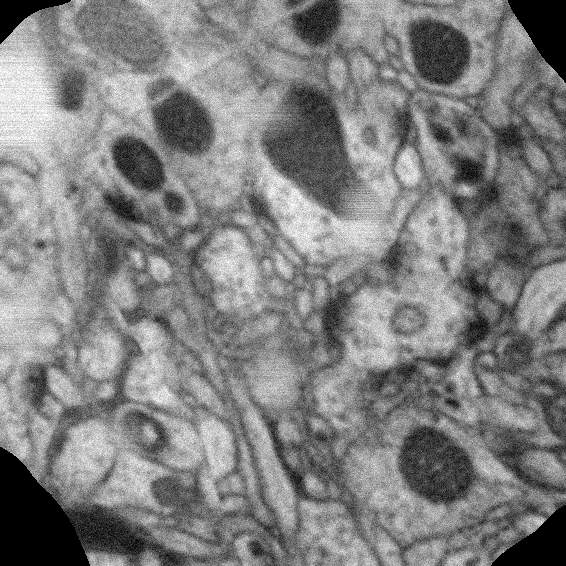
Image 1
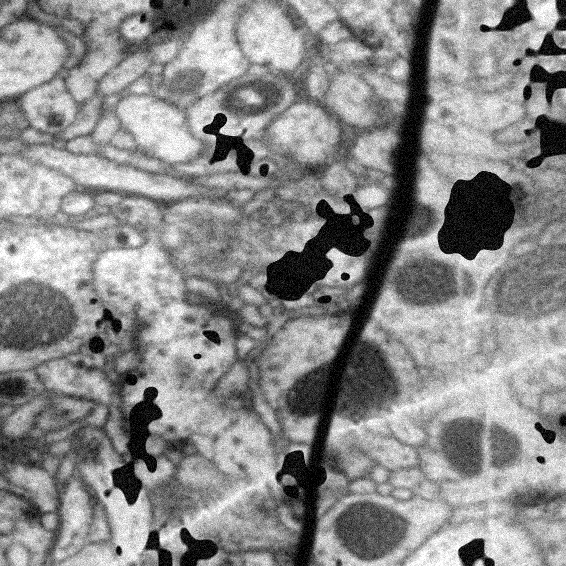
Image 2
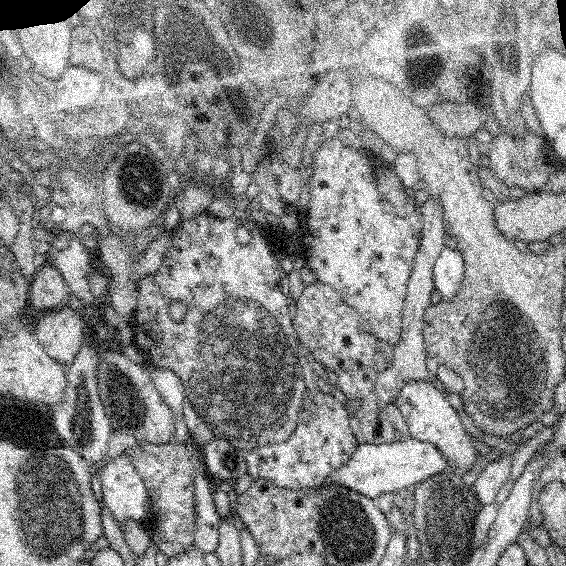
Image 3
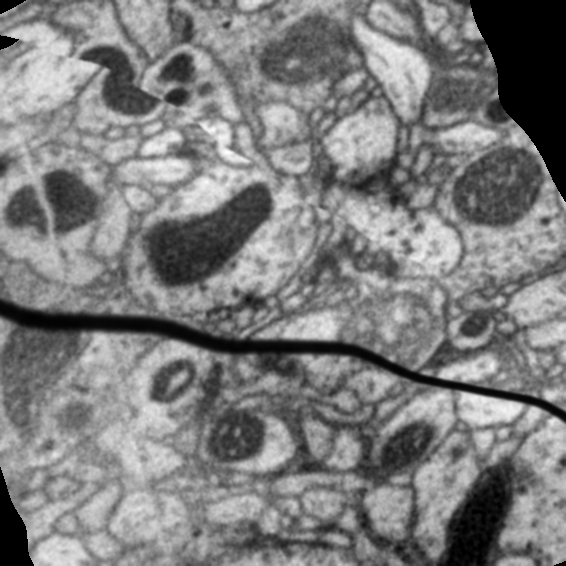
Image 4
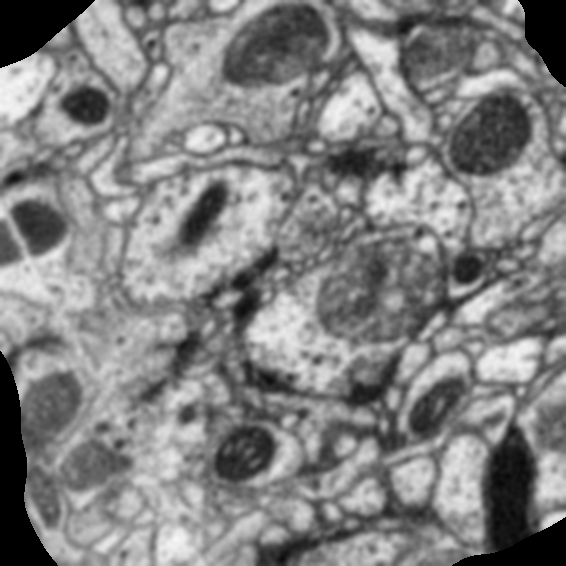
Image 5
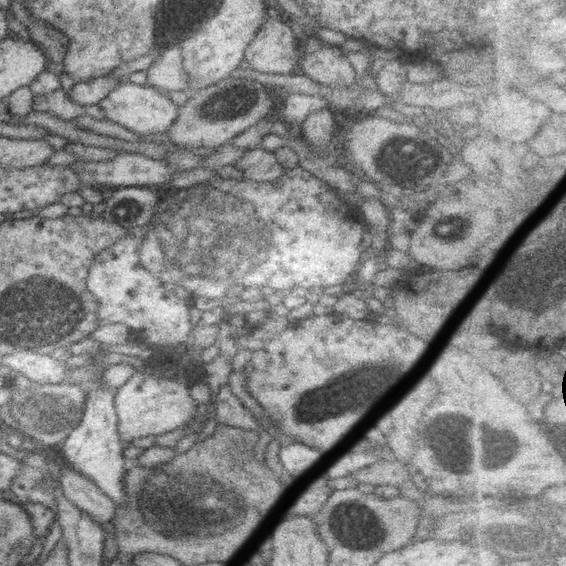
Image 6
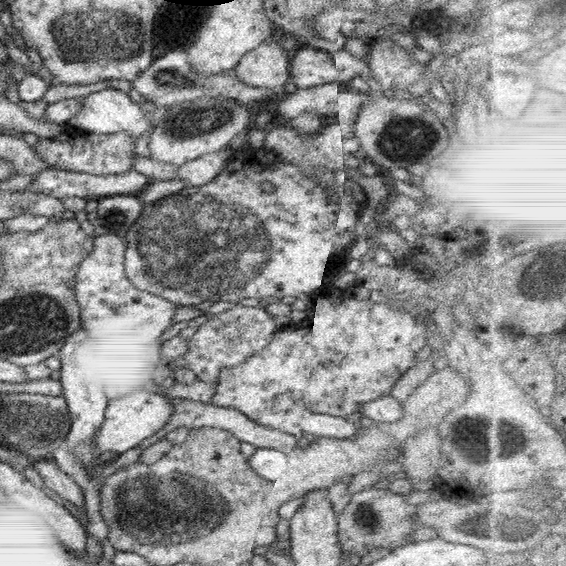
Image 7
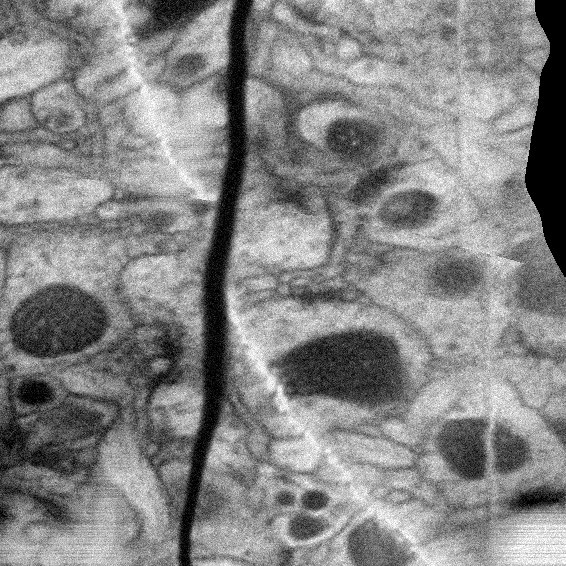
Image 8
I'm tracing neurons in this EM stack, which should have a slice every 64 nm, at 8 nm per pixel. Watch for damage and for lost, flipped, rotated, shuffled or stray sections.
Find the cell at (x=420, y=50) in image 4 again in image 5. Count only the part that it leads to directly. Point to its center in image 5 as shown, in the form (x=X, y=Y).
(x=379, y=53)

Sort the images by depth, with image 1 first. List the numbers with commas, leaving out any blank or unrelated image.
1, 2, 8, 4, 6, 5, 7, 3

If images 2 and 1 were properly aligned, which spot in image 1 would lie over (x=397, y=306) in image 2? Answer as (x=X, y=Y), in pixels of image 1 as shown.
(x=218, y=134)

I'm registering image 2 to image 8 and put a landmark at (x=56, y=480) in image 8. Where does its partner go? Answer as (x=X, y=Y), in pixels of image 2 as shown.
(x=24, y=474)

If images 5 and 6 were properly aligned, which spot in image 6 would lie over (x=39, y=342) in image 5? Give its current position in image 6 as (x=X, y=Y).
(x=510, y=341)

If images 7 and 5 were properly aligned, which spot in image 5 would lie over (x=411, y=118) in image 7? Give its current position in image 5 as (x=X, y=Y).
(x=248, y=474)

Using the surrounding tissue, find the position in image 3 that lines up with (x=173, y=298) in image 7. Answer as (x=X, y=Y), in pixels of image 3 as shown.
(x=299, y=389)

